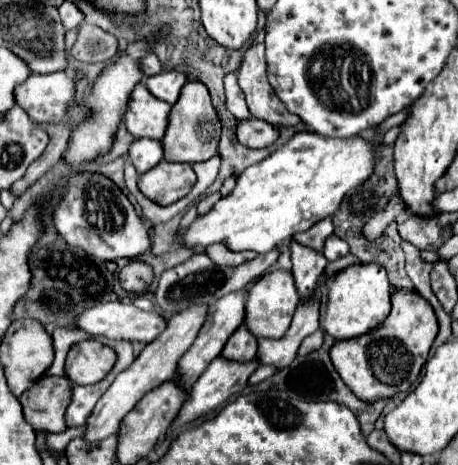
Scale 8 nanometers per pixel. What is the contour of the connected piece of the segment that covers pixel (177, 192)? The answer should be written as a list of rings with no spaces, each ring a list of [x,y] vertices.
[[[160,161],[152,171],[140,175],[138,187],[156,203],[168,205],[182,199],[196,183],[196,173],[188,163]]]

